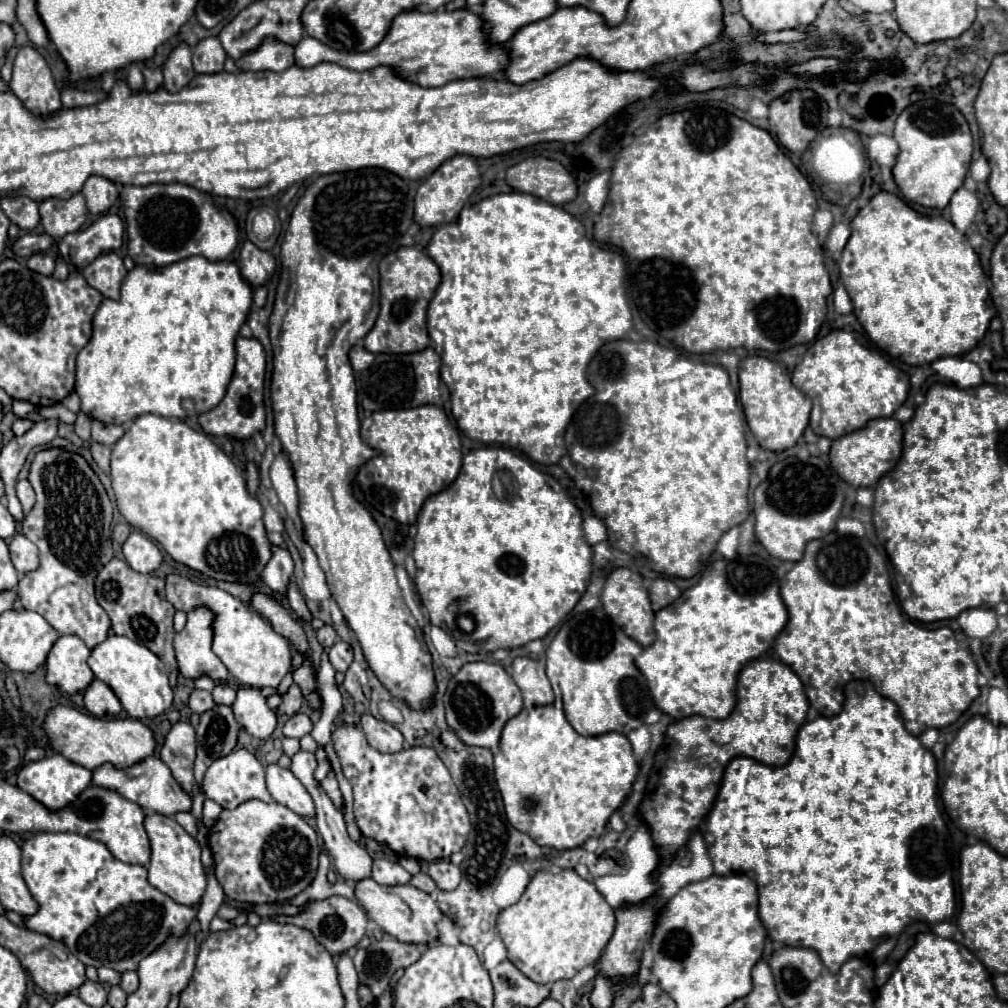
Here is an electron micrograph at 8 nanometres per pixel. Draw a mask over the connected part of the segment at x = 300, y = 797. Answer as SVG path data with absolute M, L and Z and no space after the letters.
M277 764L267 766L267 788L269 794L289 810L293 810L299 816L315 818L315 806L309 796L309 792L295 780L289 768L281 768Z

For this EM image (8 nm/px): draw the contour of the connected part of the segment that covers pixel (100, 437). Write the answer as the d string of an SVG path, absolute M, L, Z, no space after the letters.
M93 420L93 440L101 442L101 444L115 444L115 440L119 440L119 436L123 436L123 426L117 424L103 424L99 420Z

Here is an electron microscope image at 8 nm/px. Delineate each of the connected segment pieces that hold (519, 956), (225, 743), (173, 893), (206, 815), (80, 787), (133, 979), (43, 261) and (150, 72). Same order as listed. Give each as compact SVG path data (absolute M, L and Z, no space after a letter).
M539 870L521 900L501 910L497 930L507 948L507 958L537 984L551 984L561 978L573 978L585 966L595 964L613 936L615 912L599 896L595 884L583 880L575 870L557 874Z
M215 706L201 716L197 726L197 760L195 782L201 786L205 770L213 760L229 754L237 744L239 726L229 706Z
M163 814L145 816L145 832L151 840L151 862L149 862L149 882L163 894L171 896L179 904L199 906L201 896L207 888L207 876L201 864L201 848L193 836L189 836L173 818Z
M205 798L205 802L203 802L203 824L207 828L211 828L215 824L215 820L219 818L219 812L221 812L221 806L215 804L213 800Z
M49 754L43 760L35 760L25 764L17 774L17 786L33 796L33 800L41 802L49 810L61 810L71 804L87 786L91 784L91 770L73 764L71 760L63 758L61 754Z
M123 972L123 974L121 974L121 982L119 982L119 986L121 986L127 994L135 992L135 988L139 986L139 978L137 978L137 974L135 974L135 972Z
M37 252L33 256L27 258L27 266L33 270L33 272L39 272L43 276L51 276L53 270L55 270L55 258L45 254L45 252Z
M143 68L143 78L145 78L145 88L149 92L153 92L157 86L163 84L161 68Z

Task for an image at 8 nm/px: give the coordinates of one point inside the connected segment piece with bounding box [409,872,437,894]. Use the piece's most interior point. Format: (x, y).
(422, 881)

